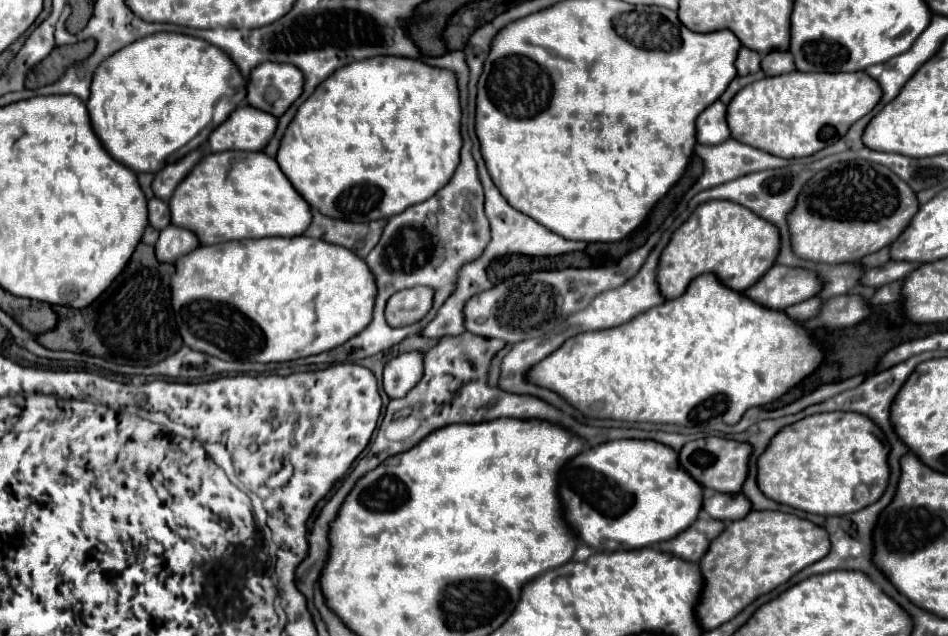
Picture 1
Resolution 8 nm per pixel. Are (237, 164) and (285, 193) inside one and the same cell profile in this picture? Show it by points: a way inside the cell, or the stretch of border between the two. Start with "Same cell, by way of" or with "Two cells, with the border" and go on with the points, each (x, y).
Same cell, by way of (259, 183)

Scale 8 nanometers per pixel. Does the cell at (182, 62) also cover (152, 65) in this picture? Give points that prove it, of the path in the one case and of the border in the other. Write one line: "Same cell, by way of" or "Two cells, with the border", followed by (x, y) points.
Same cell, by way of (168, 69)

